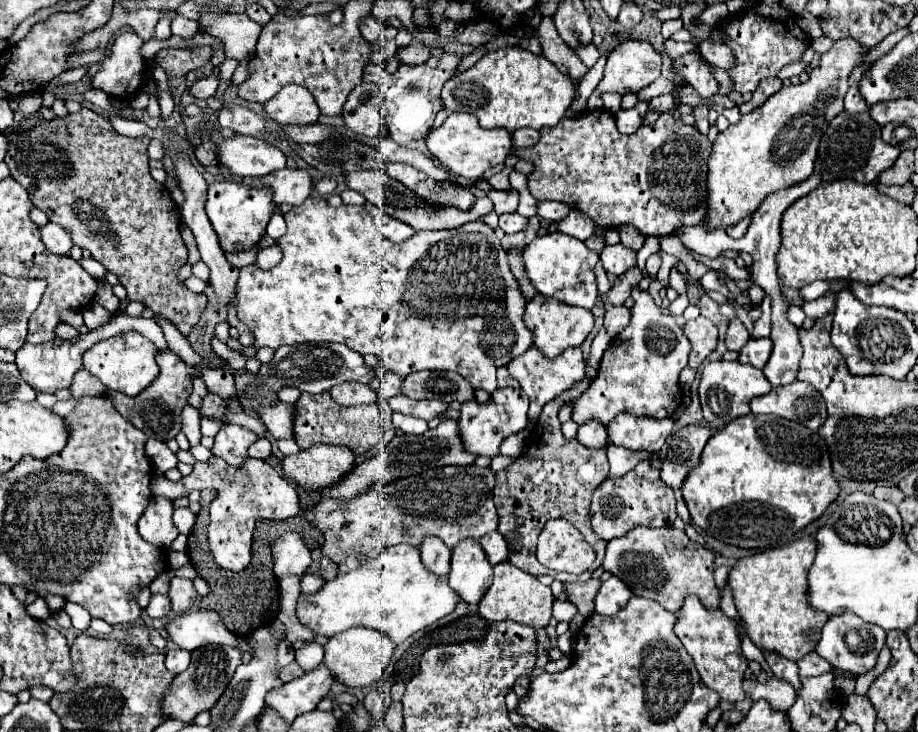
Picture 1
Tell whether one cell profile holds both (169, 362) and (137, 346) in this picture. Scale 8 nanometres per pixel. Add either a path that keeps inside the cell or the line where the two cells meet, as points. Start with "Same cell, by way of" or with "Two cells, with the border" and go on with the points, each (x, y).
Two cells, with the border (107, 389), (119, 391), (128, 397), (139, 395), (150, 383), (154, 382), (154, 379), (158, 378), (160, 368), (157, 354), (159, 350)

